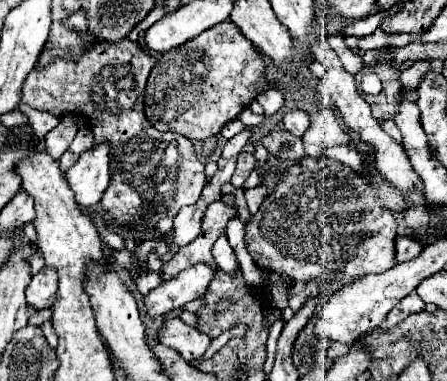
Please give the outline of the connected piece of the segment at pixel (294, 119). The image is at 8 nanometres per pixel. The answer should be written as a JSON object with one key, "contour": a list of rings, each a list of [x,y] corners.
{"contour":[[[293,110],[293,112],[285,114],[283,124],[285,124],[285,130],[289,130],[291,134],[303,136],[305,130],[309,128],[309,116],[305,112],[301,112],[301,110]]]}

